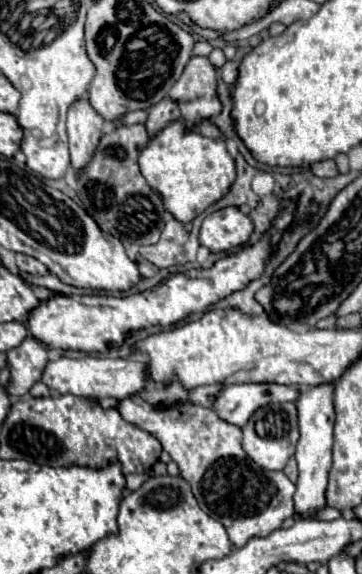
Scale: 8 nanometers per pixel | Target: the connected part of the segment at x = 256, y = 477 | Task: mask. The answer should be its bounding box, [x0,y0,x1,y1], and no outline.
[117,396,295,548]

